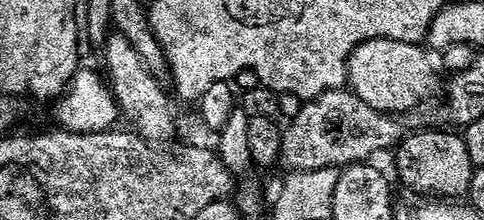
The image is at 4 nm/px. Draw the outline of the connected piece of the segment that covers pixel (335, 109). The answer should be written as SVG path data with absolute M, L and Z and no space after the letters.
M352 89L328 91L317 99L308 100L302 107L305 108L294 117L293 124L284 132L281 163L289 166L290 172L352 167L354 163L372 160L372 155L377 155L380 151L390 150L389 152L392 152L411 131L408 118L402 117L400 114L385 114L371 108Z

